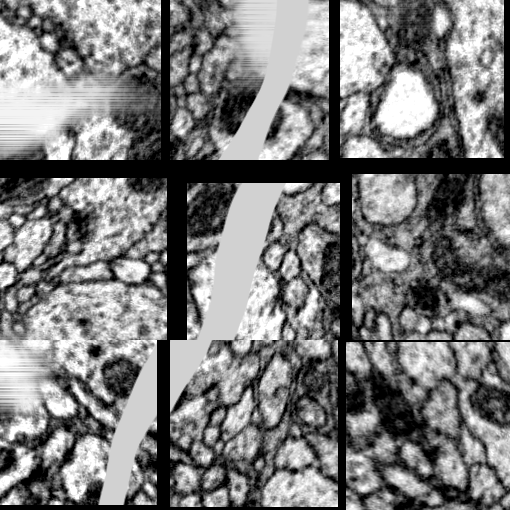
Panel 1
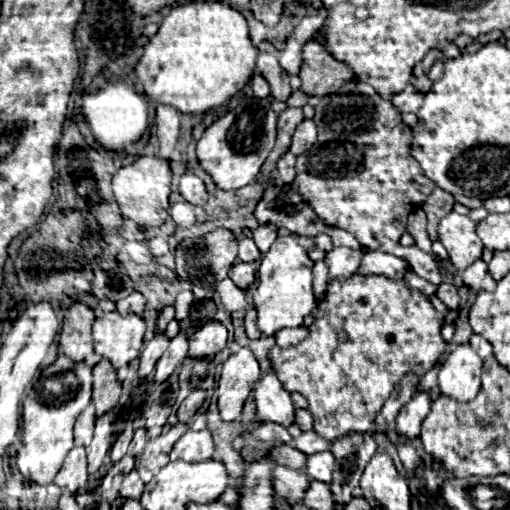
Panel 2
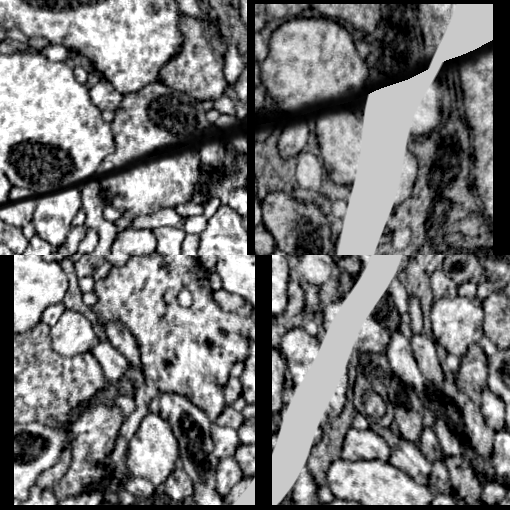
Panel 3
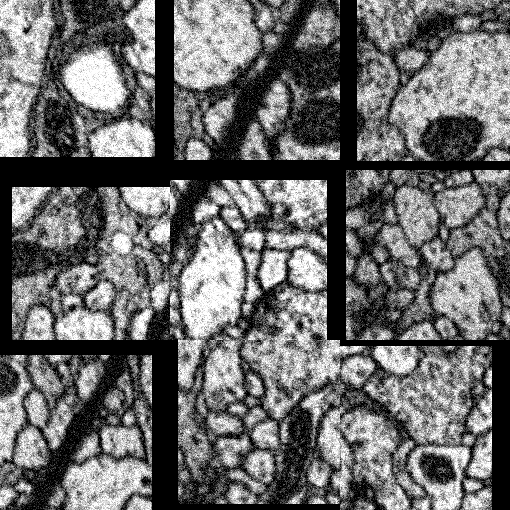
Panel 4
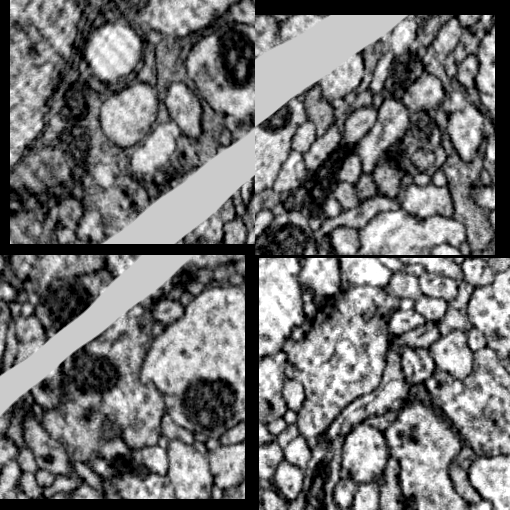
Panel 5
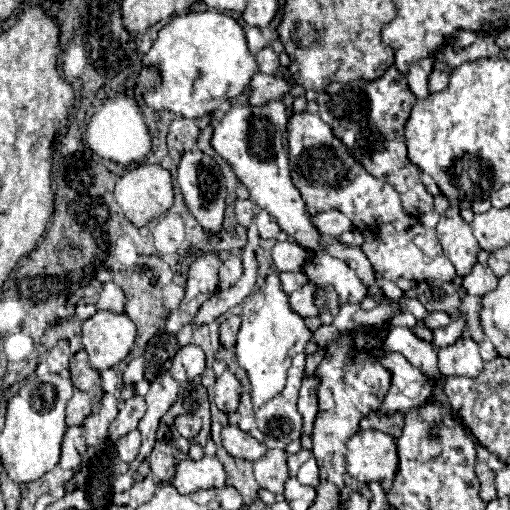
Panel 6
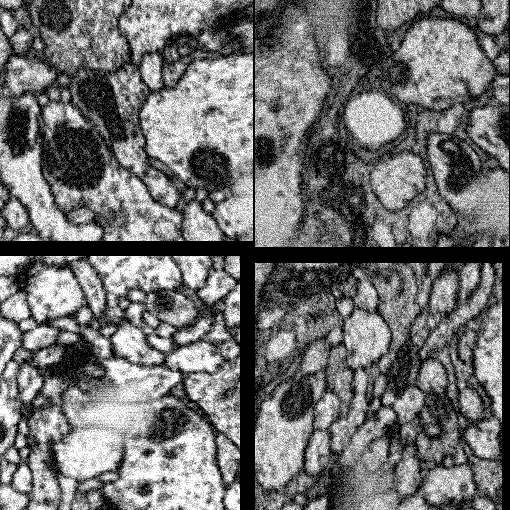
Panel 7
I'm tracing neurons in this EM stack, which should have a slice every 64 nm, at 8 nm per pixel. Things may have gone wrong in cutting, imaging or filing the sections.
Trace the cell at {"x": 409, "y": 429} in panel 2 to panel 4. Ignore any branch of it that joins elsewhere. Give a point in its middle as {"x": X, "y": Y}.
{"x": 355, "y": 371}

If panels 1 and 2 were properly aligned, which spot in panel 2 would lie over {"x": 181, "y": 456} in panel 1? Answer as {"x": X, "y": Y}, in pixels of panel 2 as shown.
{"x": 334, "y": 447}

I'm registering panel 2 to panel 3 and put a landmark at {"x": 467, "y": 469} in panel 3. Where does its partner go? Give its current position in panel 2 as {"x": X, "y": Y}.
{"x": 108, "y": 475}

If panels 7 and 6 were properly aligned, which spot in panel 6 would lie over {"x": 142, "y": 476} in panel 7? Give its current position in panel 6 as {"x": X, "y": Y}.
{"x": 410, "y": 483}

